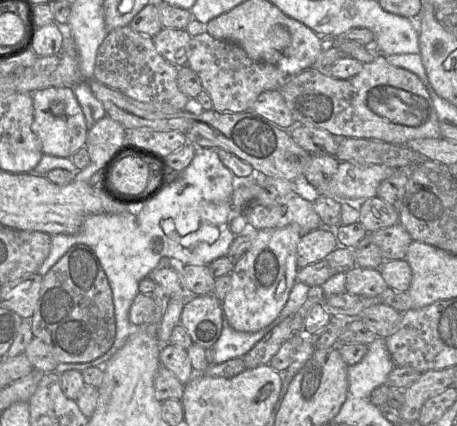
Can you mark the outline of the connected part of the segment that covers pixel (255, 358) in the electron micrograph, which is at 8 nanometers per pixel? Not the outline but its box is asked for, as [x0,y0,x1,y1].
[242,315,292,369]

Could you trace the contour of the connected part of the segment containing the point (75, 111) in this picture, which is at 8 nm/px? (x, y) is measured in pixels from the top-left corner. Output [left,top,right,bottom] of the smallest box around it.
[32,86,88,158]

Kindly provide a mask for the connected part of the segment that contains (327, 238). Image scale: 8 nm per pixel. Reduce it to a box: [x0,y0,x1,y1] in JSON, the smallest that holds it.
[297,229,339,268]

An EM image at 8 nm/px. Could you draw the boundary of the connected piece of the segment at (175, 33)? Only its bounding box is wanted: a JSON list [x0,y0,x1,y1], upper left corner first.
[152,28,191,67]

